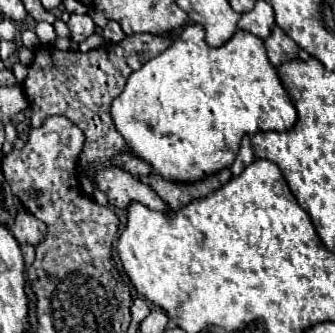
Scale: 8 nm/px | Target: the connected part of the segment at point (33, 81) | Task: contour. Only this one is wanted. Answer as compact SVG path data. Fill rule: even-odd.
M131 35L119 43L105 43L93 51L59 51L55 47L39 45L35 49L33 59L29 63L29 73L23 81L23 91L31 103L31 127L39 127L45 123L47 117L61 115L73 121L85 135L83 151L77 157L77 171L85 167L95 169L95 185L107 195L109 205L125 209L129 201L141 201L149 209L167 209L165 201L157 197L157 193L145 185L143 181L135 179L123 167L113 165L113 157L119 153L129 153L129 145L123 141L121 133L115 129L111 119L111 103L125 87L129 73L137 71L145 61L157 57L171 45L171 37L161 35Z

